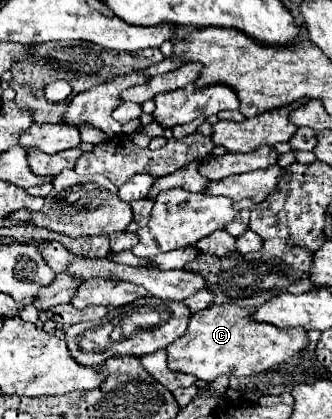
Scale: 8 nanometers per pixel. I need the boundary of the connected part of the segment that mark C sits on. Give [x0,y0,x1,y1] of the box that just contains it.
[167,304,309,382]

